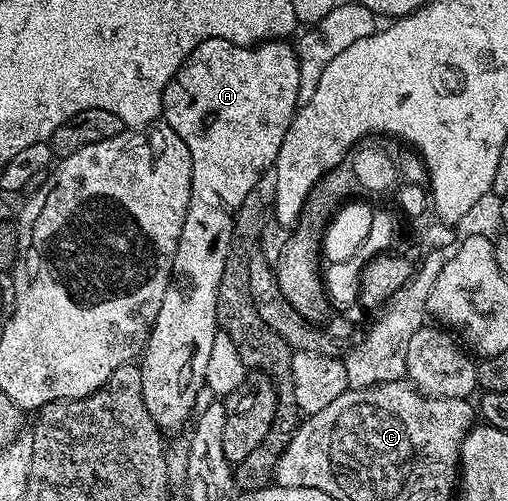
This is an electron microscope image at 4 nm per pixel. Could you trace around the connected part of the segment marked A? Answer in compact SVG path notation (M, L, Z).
M213 38L204 40L204 44L197 46L192 53L186 57L184 65L174 74L173 80L164 88L162 97L162 118L165 125L171 126L188 144L188 152L192 156L192 192L190 193L190 203L188 212L184 216L184 228L180 232L180 244L176 248L174 257L174 272L170 275L170 283L164 292L164 300L160 308L160 316L156 316L153 328L150 329L150 338L146 341L146 349L140 355L140 369L142 371L142 387L144 388L144 404L156 420L159 428L178 425L188 414L192 412L197 402L197 393L205 387L206 369L208 368L208 356L212 356L212 340L220 333L218 324L218 289L220 288L220 276L224 276L224 260L228 260L228 248L232 240L232 228L234 227L234 217L244 204L244 196L256 188L259 178L273 167L276 156L280 152L280 144L284 144L284 136L294 119L294 112L298 109L297 89L300 85L300 68L295 54L295 47L286 40L267 40L259 42L253 46L234 46L228 40Z

